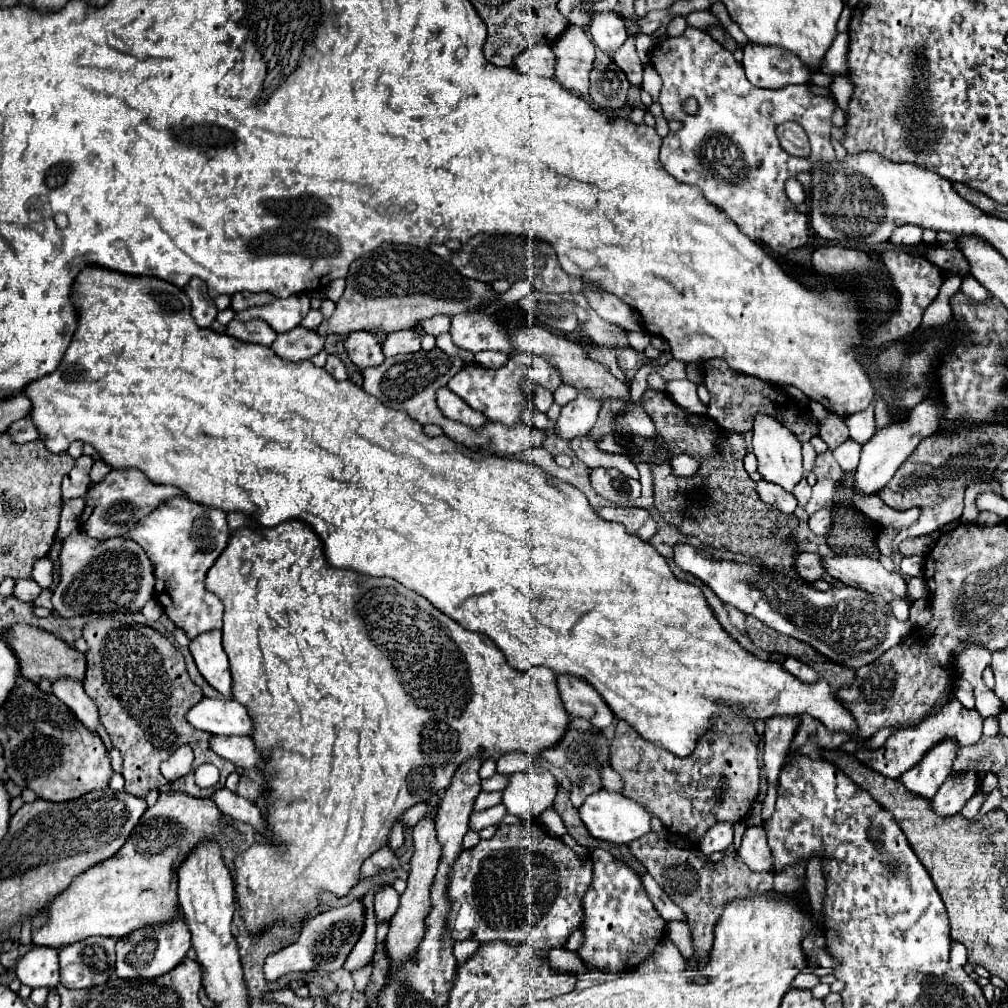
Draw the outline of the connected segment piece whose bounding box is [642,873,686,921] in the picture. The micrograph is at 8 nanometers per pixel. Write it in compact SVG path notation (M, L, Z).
M648 873L642 875L642 885L644 885L650 901L654 903L654 907L666 921L684 921L686 919L684 911L662 891L662 887Z

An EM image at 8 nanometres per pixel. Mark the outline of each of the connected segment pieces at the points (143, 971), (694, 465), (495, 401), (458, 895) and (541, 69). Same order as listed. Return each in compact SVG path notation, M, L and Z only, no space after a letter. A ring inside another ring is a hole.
M176 917L170 921L170 925L158 927L158 929L136 929L134 933L128 933L126 937L120 937L116 941L116 973L118 977L124 979L134 979L134 977L158 977L168 971L172 971L186 955L190 949L190 931L184 923L184 919Z
M676 455L672 461L672 471L676 473L676 477L690 477L700 469L700 463L688 455Z
M522 353L522 355L510 357L508 365L504 365L502 369L484 369L476 363L470 363L450 379L448 389L454 391L460 399L464 399L472 409L486 415L486 419L498 421L504 425L516 425L516 423L522 423L522 409L530 407L530 403L526 401L526 395L520 389L520 383L524 379L544 385L550 391L554 391L562 383L558 369L552 369L552 365L548 361L544 361L542 357L536 357L536 355Z
M504 825L490 841L480 841L476 847L460 853L454 869L450 869L450 885L446 889L450 913L446 925L452 941L472 939L478 943L506 941L526 943L532 949L562 947L570 933L582 923L582 895L590 885L590 859L578 859L562 839L552 837L538 827Z
M532 45L530 49L522 51L516 61L514 67L520 73L530 73L530 75L538 75L538 77L554 77L554 53L550 45Z

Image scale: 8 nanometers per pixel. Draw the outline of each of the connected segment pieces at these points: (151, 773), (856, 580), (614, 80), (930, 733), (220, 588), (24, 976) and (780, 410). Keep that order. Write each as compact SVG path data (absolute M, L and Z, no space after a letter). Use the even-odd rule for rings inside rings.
M96 619L84 625L82 637L88 643L86 651L86 681L84 691L96 703L100 711L100 723L106 729L112 745L122 753L122 777L124 791L136 797L146 797L148 789L166 787L160 763L168 759L176 747L190 745L194 751L192 771L202 763L212 763L220 769L220 781L210 789L200 789L194 783L194 775L182 777L172 783L172 789L184 791L192 797L210 797L224 787L226 777L236 769L230 761L224 761L216 753L210 753L210 733L194 729L184 713L194 707L204 695L186 673L184 657L180 651L156 629L142 623L120 623L108 619Z
M836 555L836 557L822 557L822 565L826 569L826 573L844 583L844 585L850 585L850 587L858 587L858 589L864 589L872 595L880 595L886 599L886 603L890 603L892 599L896 597L902 597L906 599L908 603L912 603L908 597L906 597L906 581L898 575L898 573L892 573L892 571L886 571L882 567L882 563L874 557L866 557L866 555Z
M614 63L598 65L590 71L590 99L604 109L620 109L626 103L630 83Z
M952 699L950 703L946 703L942 707L940 713L924 719L922 723L910 727L910 729L902 729L902 731L896 731L888 737L886 745L880 747L878 751L870 751L870 749L862 749L862 751L856 751L854 757L858 761L862 761L866 767L882 773L884 777L890 777L890 779L898 779L904 771L912 769L934 745L946 741L946 739L952 739L956 741L960 747L964 745L974 745L978 743L982 737L982 717L978 715L978 711L968 711L964 709L956 699Z
M286 521L286 523L280 523L276 527L260 527L258 531L254 529L236 529L230 537L230 543L228 547L224 549L224 553L218 557L218 561L212 565L212 569L208 571L206 575L206 589L212 591L214 595L220 597L220 601L224 603L224 627L222 627L222 633L224 633L224 651L230 659L230 671L232 671L232 699L236 699L238 703L246 705L250 717L254 717L254 733L250 733L250 737L254 739L254 743L258 745L258 749L266 749L266 753L270 753L270 765L266 765L266 769L260 769L260 773L266 777L268 781L268 797L266 797L266 815L264 815L264 821L266 821L266 827L270 831L272 837L266 837L264 841L256 841L250 849L246 849L244 853L238 853L234 857L234 871L236 871L236 895L238 895L238 905L240 905L240 915L242 915L242 921L246 925L246 931L252 935L252 937L258 937L262 935L272 923L284 923L284 925L290 925L294 929L300 929L302 921L314 913L314 911L322 911L324 909L324 901L320 901L320 893L332 893L334 897L346 897L350 893L352 887L358 885L358 873L360 873L360 867L364 863L366 857L370 857L372 853L376 853L378 849L382 849L382 845L388 845L388 837L390 837L390 829L392 825L396 823L396 819L406 811L410 809L412 805L416 803L422 803L422 801L428 801L432 795L436 795L438 791L446 789L452 773L456 771L456 767L460 765L462 757L470 759L470 757L486 757L486 759L500 759L502 755L506 753L512 753L512 751L524 751L526 755L540 755L542 751L546 749L552 749L552 745L558 745L558 739L562 739L562 733L566 731L566 723L570 723L570 715L566 713L564 705L562 705L562 699L560 699L560 693L558 693L558 683L556 683L556 673L546 669L546 667L532 667L530 671L516 671L512 669L508 663L506 663L506 657L502 655L502 651L492 643L490 637L486 637L484 633L474 633L474 631L466 631L462 625L458 625L456 621L452 621L450 617L446 617L444 613L440 613L434 605L430 605L428 599L420 597L418 593L406 589L404 585L396 583L394 579L376 579L376 577L368 577L368 575L362 575L358 577L356 571L350 571L350 569L336 569L336 567L330 567L326 565L326 559L324 559L324 551L322 551L322 541L318 539L318 535L314 535L314 531L302 523L302 521ZM250 561L252 563L252 571L248 575L242 575L240 573L240 567L242 563Z
M32 947L16 963L16 975L18 975L20 983L24 983L32 989L36 989L36 987L54 989L60 983L58 951L48 949L48 947Z
M710 359L704 363L704 385L710 393L710 405L708 405L710 417L714 419L714 423L720 429L726 429L728 433L750 431L754 417L758 413L764 413L764 415L774 417L782 425L786 425L802 443L810 441L810 437L814 437L814 435L820 435L818 419L812 417L806 411L806 407L800 407L796 401L792 401L792 397L784 389L774 387L774 385L760 381L756 377L736 373L722 359Z

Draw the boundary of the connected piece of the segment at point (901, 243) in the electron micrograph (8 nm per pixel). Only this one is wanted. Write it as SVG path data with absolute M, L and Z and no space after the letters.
M902 225L890 237L890 245L894 247L912 249L920 243L922 243L922 229L918 229L918 225Z

